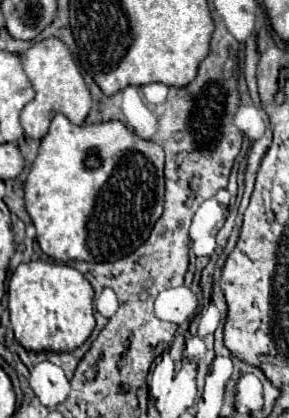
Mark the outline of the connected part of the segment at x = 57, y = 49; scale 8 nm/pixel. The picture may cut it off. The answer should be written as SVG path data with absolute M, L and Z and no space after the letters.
M48 38L42 42L36 42L24 56L22 56L22 64L24 64L24 72L30 78L36 98L32 102L28 102L20 114L20 122L24 128L24 134L32 140L42 140L48 134L48 126L50 120L56 114L64 114L66 118L70 118L72 124L84 124L92 100L90 100L90 92L84 84L84 78L78 70L78 66L72 60L72 54L68 50L68 46L58 40L58 38Z

